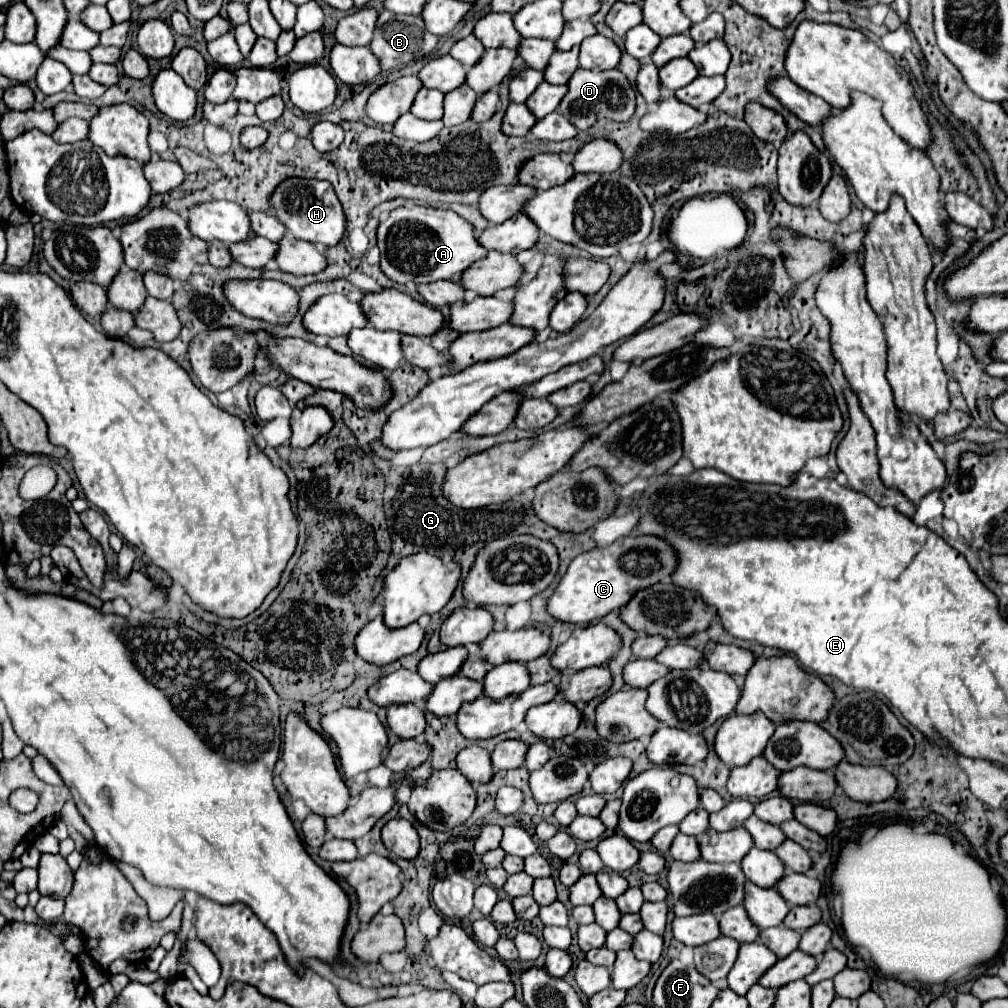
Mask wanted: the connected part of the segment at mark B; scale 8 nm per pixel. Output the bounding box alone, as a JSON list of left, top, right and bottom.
[368,11,438,71]

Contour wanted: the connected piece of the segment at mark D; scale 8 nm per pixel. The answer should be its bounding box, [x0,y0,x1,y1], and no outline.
[558,69,636,129]

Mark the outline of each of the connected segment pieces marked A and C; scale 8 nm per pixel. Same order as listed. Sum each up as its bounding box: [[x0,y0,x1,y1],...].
[[378,207,488,283],[546,535,676,623]]

